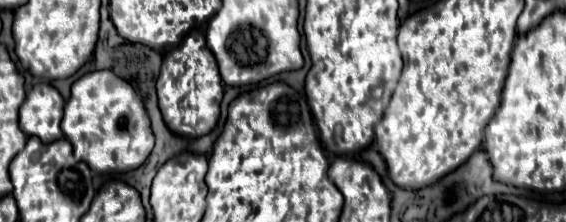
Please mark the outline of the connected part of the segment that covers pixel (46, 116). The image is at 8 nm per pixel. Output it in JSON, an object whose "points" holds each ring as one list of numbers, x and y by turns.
{"points":[[37,83,25,97,19,109,19,125,27,135,51,143,63,137,59,127,63,117,63,97,49,83]]}

